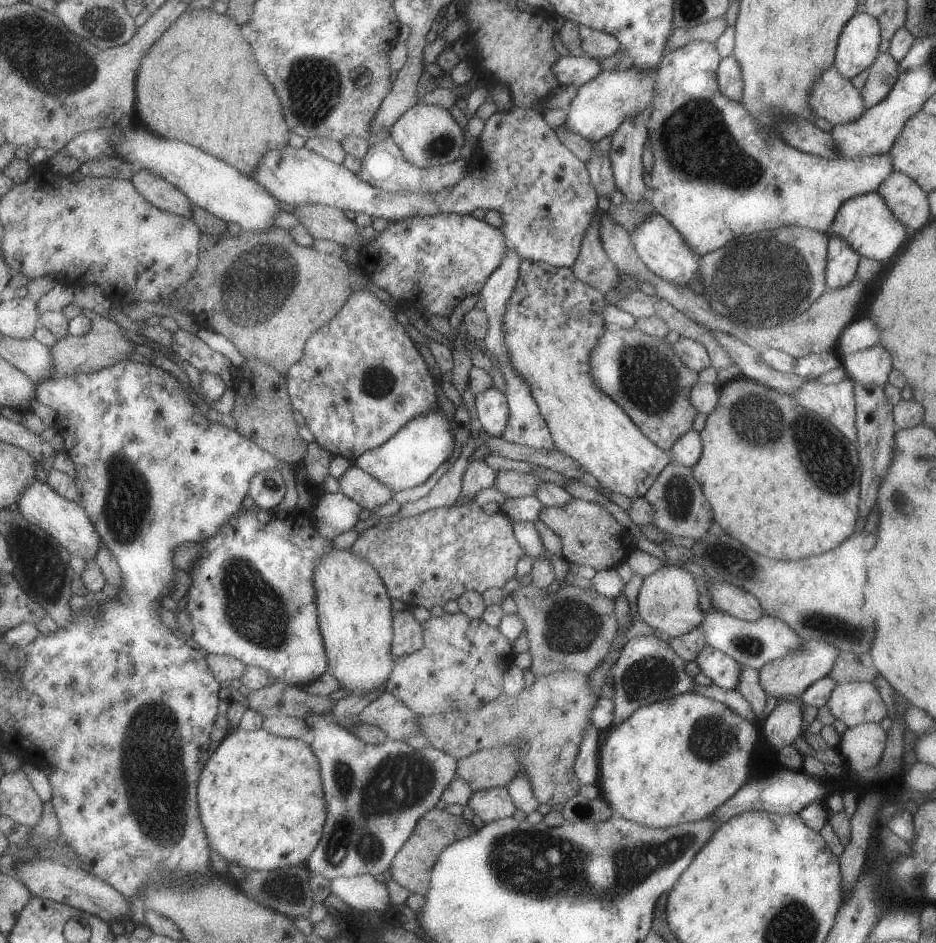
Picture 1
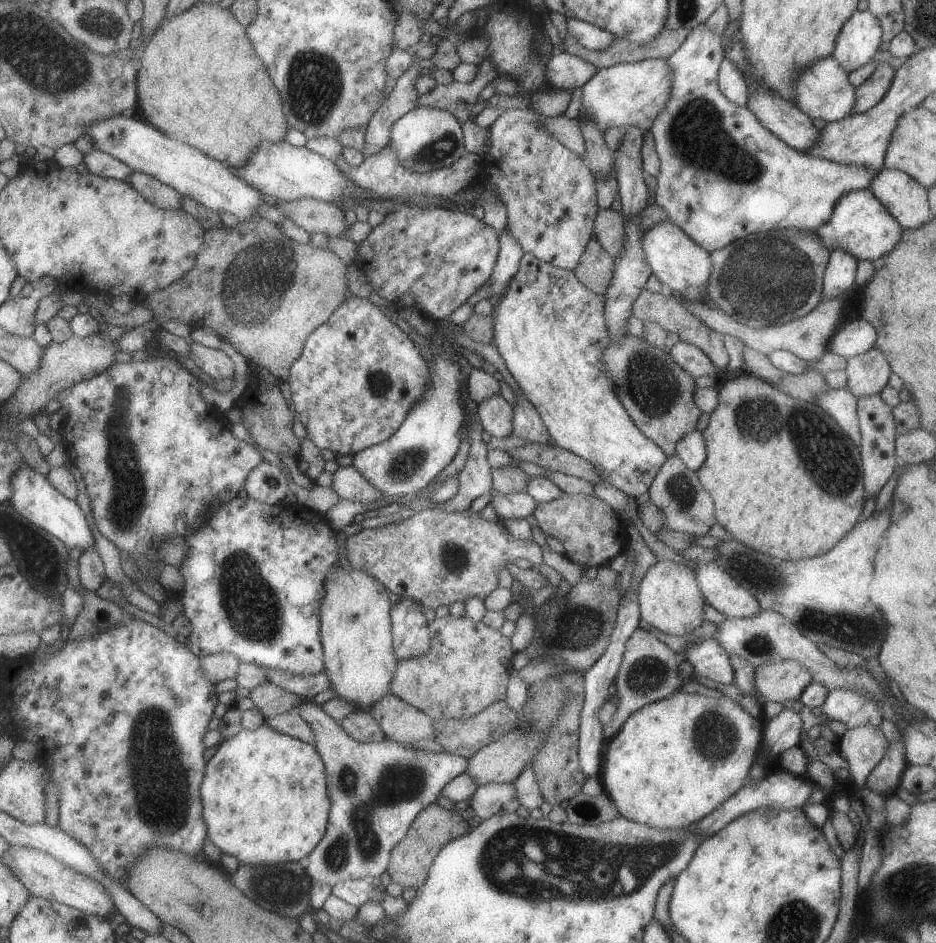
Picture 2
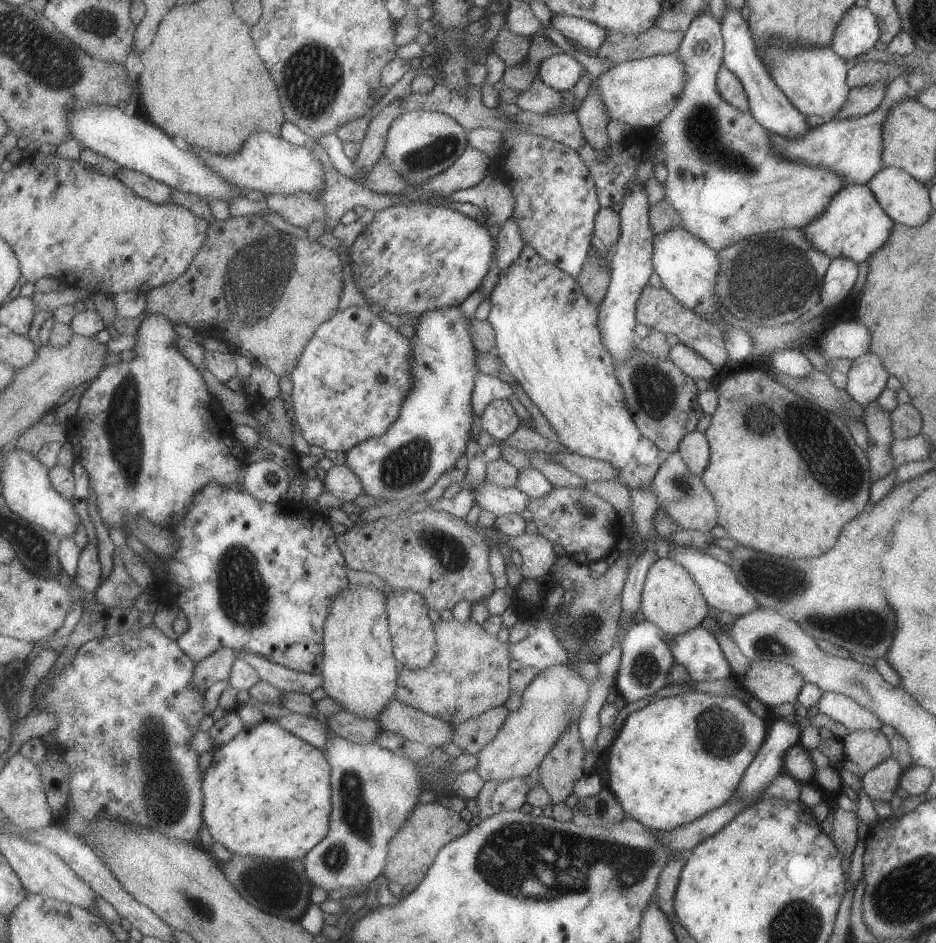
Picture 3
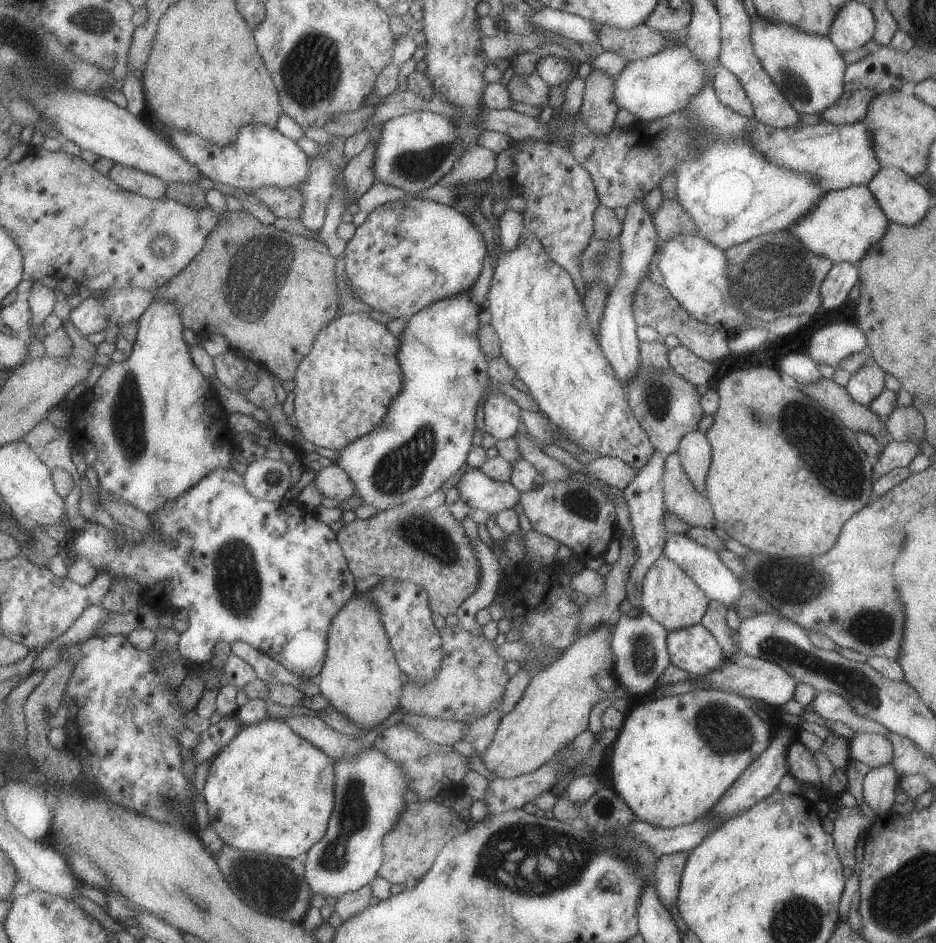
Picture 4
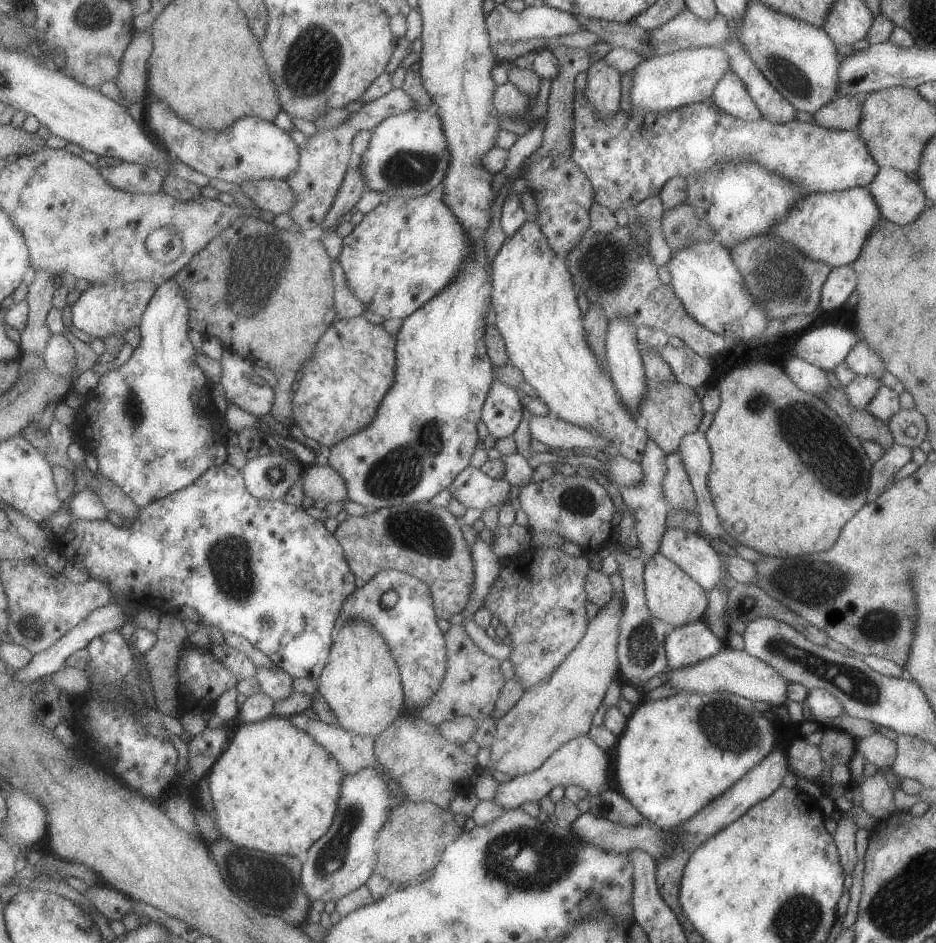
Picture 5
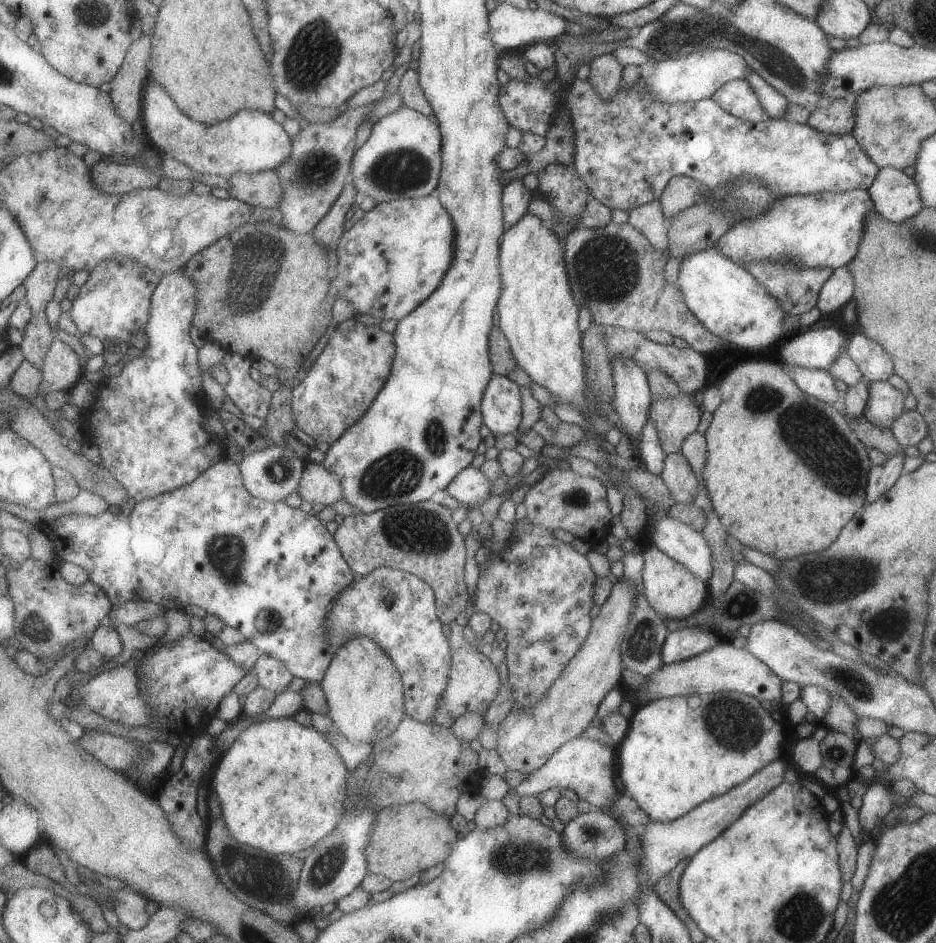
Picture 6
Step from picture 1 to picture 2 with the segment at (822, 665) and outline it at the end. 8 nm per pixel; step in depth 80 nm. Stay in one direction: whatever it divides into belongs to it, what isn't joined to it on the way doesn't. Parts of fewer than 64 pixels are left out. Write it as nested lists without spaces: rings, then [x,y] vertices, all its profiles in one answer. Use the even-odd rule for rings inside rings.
[[[771,661],[754,667],[753,684],[764,705],[787,705],[799,698],[809,682],[809,671],[795,661]]]

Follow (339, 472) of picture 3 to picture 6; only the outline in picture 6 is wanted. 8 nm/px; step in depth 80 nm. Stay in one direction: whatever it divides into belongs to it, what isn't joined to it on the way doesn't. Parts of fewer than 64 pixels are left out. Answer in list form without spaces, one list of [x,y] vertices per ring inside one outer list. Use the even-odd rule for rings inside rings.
[[[306,463],[306,469],[298,488],[303,500],[311,505],[321,503],[332,506],[344,499],[344,490],[339,477],[327,470],[323,463]]]

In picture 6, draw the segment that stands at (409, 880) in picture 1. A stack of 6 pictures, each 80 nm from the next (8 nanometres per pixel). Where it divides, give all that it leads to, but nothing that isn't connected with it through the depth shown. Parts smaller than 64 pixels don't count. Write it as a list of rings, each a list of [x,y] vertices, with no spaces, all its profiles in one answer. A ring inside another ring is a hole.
[[[419,801],[383,807],[377,813],[376,824],[368,838],[368,847],[364,848],[367,852],[368,872],[400,881],[445,862],[454,851],[455,846],[451,844],[460,836],[451,828],[449,820]]]

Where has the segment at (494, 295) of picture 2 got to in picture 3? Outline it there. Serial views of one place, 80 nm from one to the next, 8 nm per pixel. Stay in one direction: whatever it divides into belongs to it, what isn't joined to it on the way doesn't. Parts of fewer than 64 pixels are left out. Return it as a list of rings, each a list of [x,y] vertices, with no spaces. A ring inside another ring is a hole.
[[[511,217],[501,226],[498,236],[496,257],[499,274],[504,273],[521,256],[526,244],[520,224],[515,217]]]

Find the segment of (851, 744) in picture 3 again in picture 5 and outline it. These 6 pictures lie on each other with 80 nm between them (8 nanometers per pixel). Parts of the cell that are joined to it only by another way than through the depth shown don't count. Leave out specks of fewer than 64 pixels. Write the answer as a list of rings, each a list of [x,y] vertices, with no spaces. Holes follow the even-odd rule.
[[[872,733],[862,739],[855,739],[856,751],[863,754],[867,763],[876,768],[890,767],[896,757],[896,741],[889,740],[884,734]]]

